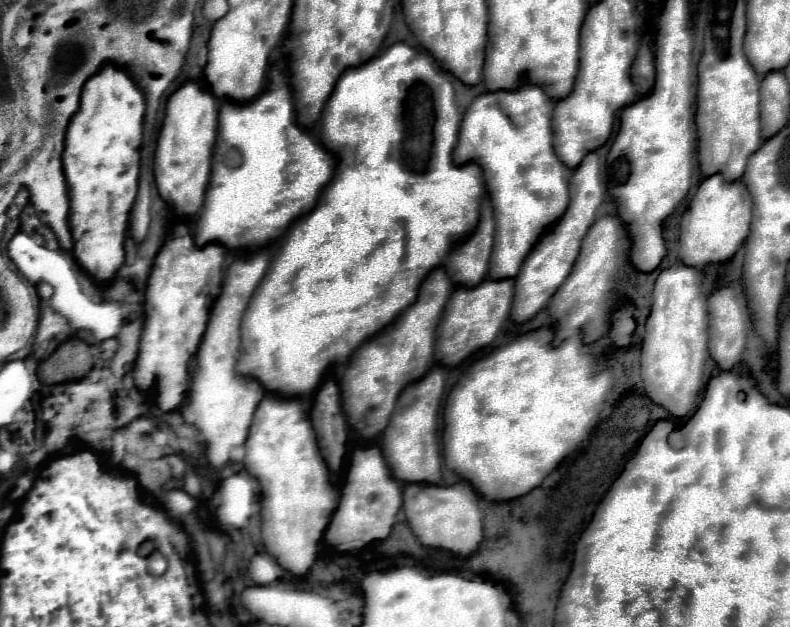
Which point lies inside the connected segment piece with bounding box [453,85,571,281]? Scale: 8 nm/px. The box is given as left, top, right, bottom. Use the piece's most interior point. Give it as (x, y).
(508, 134)

